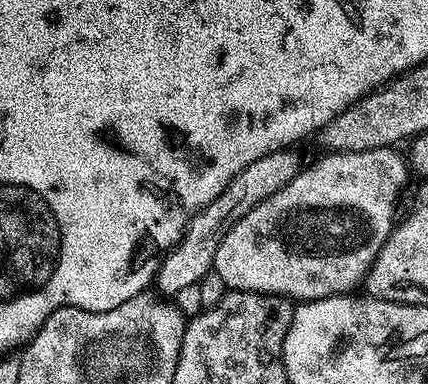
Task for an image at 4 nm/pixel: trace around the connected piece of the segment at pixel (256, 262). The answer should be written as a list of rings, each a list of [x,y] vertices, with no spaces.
[[[389,146],[364,152],[326,152],[328,154],[324,155],[315,166],[307,165],[302,169],[296,176],[296,180],[292,180],[292,184],[284,184],[284,188],[280,188],[280,192],[276,192],[272,196],[268,196],[268,200],[256,204],[256,208],[252,208],[252,212],[248,212],[248,216],[236,220],[236,224],[232,224],[220,240],[220,248],[216,248],[216,260],[214,261],[213,270],[220,276],[220,280],[224,280],[227,291],[247,290],[257,294],[278,294],[282,298],[298,302],[311,302],[317,298],[330,298],[333,294],[349,294],[357,291],[357,286],[359,289],[363,285],[366,273],[372,268],[380,248],[395,228],[396,219],[399,217],[398,197],[401,196],[406,181],[412,178],[407,159],[403,155],[401,158],[397,154],[398,152],[397,149]]]

